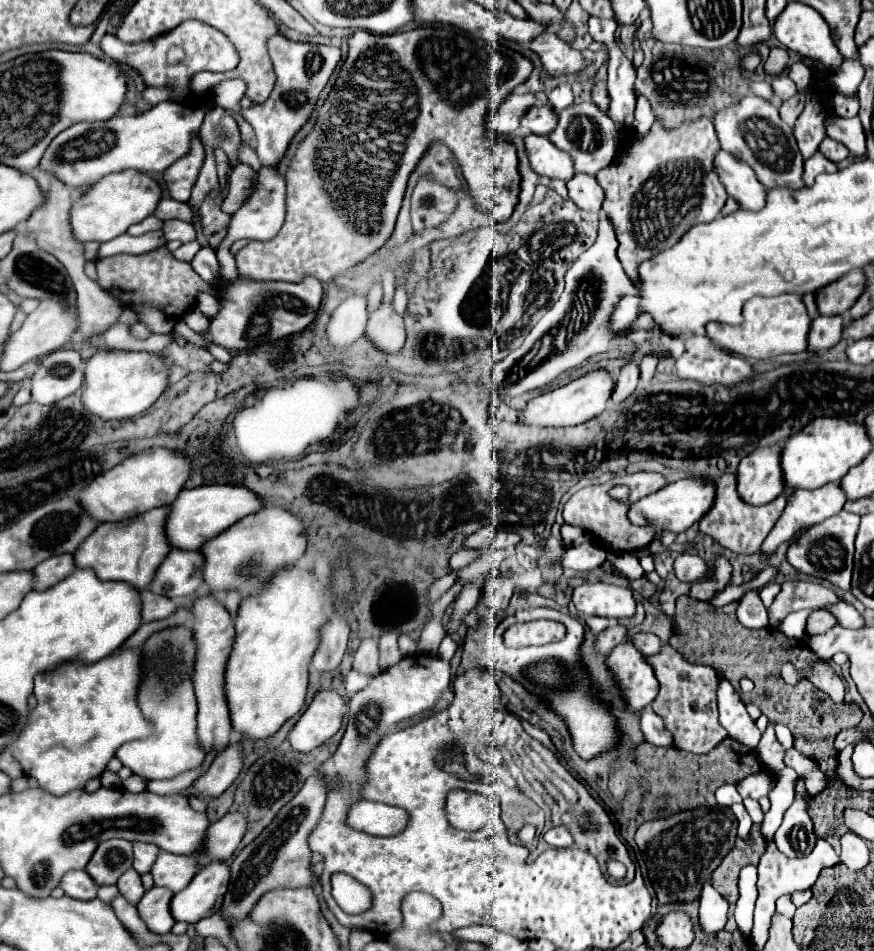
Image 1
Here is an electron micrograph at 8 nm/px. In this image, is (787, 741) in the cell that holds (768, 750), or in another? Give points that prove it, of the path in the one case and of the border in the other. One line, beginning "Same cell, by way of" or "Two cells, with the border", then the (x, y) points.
Two cells, with the border (774, 725), (776, 738), (778, 742), (784, 747), (785, 750)

